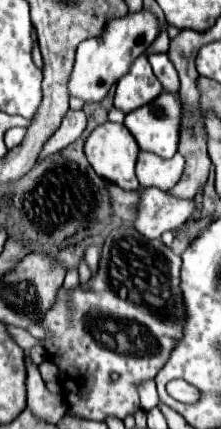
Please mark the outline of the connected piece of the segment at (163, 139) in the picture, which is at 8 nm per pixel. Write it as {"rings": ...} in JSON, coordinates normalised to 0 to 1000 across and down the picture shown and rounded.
{"rings":[[[733,212],[679,249],[643,249],[570,268],[561,291],[615,324],[633,352],[679,352],[769,371],[805,352],[814,263],[824,249],[805,231],[778,217]]]}

